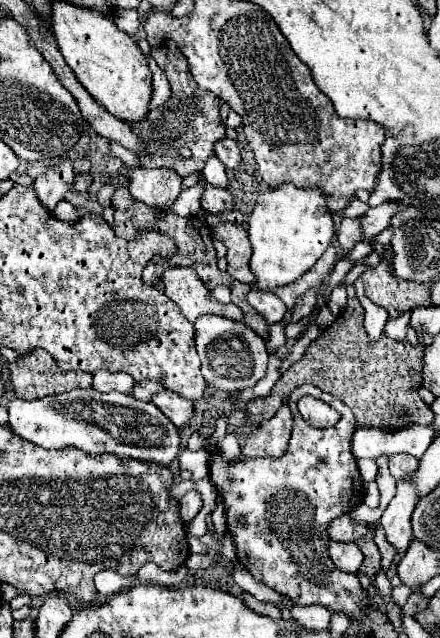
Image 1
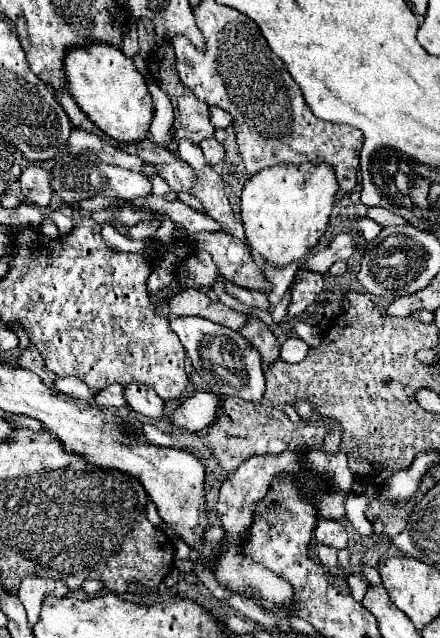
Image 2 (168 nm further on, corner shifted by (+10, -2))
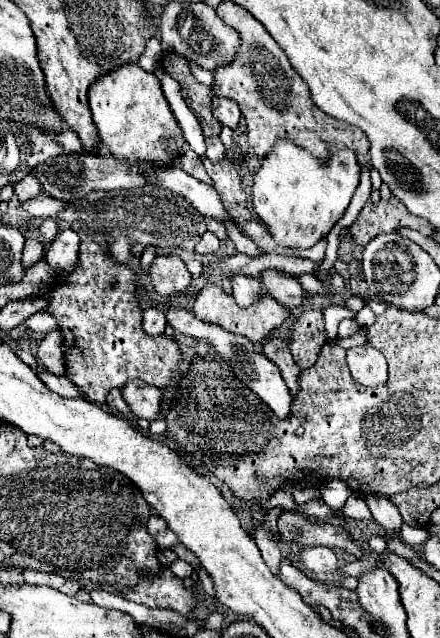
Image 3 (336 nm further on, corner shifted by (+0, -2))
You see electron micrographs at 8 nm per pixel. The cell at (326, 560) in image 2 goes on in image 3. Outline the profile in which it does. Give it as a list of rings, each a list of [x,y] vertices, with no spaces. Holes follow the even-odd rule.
[[[316,546],[316,548],[304,548],[300,550],[302,564],[316,574],[330,574],[338,570],[338,558],[332,548]]]

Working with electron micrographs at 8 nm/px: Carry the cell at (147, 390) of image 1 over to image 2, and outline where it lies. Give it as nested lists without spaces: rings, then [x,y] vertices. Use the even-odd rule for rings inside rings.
[[[110,384],[108,388],[100,390],[94,400],[102,408],[120,408],[126,402],[124,400],[124,386],[122,384]]]

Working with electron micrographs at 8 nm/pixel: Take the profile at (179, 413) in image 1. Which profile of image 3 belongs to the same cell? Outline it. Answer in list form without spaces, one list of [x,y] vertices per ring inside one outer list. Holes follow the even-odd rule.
[[[128,380],[122,388],[122,398],[138,418],[154,420],[160,410],[160,390],[142,380]]]

